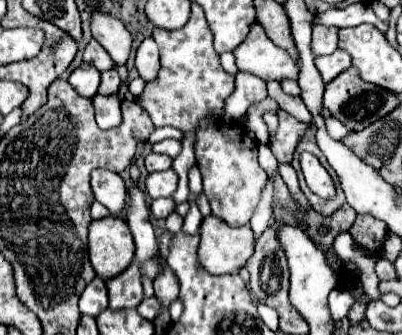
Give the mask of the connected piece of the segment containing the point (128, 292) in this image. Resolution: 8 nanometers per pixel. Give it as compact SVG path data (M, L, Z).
M134 260L122 274L106 280L108 296L110 296L110 308L120 310L120 308L136 308L142 298L142 274L138 268L138 262Z

